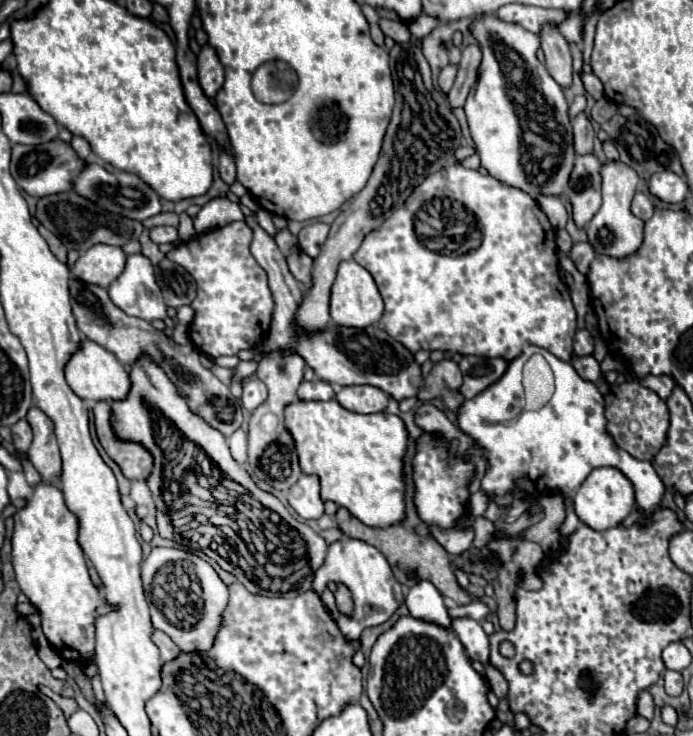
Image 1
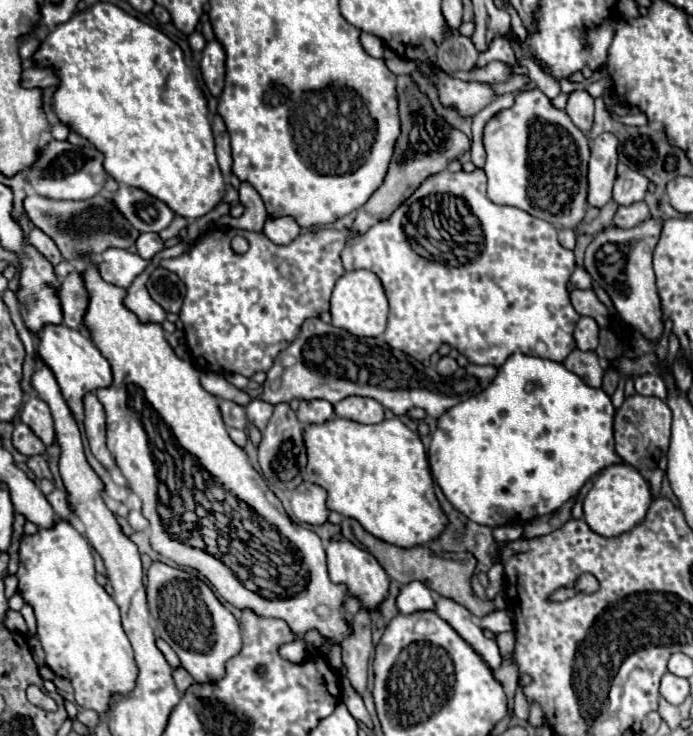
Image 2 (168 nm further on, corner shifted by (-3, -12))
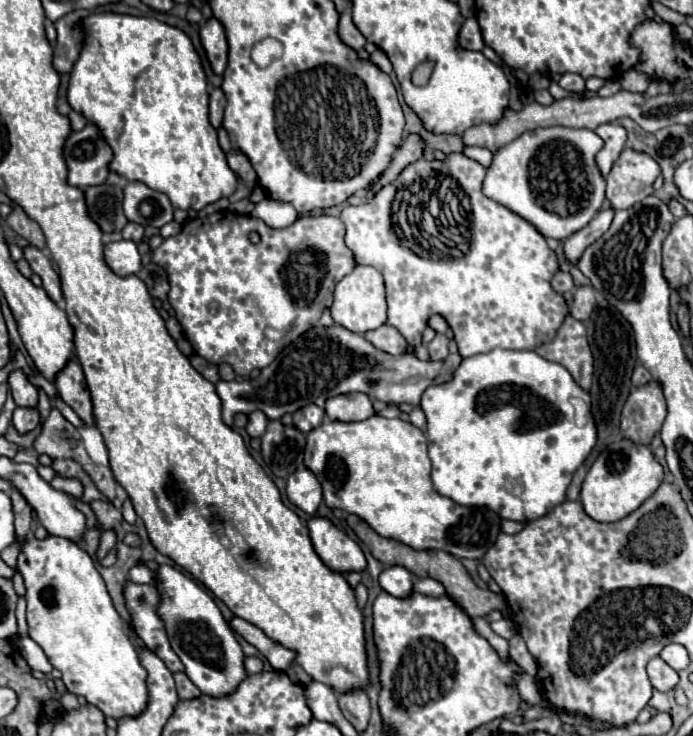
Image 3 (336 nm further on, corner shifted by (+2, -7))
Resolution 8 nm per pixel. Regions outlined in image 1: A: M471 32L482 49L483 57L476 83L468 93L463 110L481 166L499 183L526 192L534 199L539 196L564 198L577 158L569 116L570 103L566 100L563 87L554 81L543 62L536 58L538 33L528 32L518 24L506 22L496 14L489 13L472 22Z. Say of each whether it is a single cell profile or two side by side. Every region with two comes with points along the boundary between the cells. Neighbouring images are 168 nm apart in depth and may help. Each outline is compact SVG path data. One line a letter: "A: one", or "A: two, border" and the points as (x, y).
A: one

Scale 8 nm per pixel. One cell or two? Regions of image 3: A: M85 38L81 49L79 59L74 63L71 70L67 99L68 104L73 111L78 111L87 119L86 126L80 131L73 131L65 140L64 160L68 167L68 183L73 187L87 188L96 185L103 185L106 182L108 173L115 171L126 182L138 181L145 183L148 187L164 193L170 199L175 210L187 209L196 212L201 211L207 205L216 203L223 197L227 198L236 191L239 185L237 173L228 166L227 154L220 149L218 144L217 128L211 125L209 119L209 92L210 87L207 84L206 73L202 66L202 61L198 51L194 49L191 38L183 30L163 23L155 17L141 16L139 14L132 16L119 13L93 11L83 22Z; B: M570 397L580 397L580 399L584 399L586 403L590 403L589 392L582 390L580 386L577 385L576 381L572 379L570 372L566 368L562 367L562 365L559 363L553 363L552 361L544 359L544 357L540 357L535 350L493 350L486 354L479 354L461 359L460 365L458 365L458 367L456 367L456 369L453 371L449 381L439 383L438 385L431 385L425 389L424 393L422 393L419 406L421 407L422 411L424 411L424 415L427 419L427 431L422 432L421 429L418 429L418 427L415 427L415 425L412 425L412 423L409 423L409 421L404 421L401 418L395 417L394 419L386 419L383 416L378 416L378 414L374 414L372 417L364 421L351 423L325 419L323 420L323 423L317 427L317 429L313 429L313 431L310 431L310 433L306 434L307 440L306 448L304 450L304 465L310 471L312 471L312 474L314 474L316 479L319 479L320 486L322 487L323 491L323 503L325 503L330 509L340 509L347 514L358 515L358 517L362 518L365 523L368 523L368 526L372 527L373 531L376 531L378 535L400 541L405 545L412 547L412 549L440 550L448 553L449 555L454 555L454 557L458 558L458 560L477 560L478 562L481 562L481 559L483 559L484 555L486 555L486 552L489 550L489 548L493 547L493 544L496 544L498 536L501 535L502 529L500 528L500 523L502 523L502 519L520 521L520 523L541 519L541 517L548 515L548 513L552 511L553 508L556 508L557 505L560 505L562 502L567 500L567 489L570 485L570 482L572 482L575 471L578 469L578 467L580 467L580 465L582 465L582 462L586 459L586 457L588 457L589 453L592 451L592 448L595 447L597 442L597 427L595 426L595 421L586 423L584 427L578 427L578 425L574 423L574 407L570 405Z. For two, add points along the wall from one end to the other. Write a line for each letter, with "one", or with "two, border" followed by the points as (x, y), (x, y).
A: two, border (87, 122), (92, 122), (99, 129), (111, 148), (112, 158), (109, 162), (111, 170)
B: two, border (425, 432), (432, 486), (440, 494), (451, 498), (459, 504), (487, 506), (502, 518)

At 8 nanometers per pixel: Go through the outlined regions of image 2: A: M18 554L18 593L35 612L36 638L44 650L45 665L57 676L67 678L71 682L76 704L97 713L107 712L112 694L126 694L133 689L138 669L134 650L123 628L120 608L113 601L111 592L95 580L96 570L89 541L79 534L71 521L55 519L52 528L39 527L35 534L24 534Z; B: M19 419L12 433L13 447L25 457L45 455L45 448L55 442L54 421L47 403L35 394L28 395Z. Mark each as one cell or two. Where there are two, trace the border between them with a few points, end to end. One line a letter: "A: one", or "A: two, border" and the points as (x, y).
A: one
B: two, border (20, 421), (34, 433), (46, 447)

